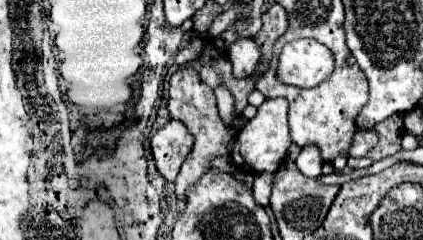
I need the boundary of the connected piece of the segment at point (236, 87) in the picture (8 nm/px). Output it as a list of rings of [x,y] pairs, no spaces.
[[[231,77],[225,83],[225,87],[235,97],[235,115],[241,115],[241,111],[247,107],[247,97],[253,91],[253,77],[247,77],[247,79],[235,79],[235,77]]]

